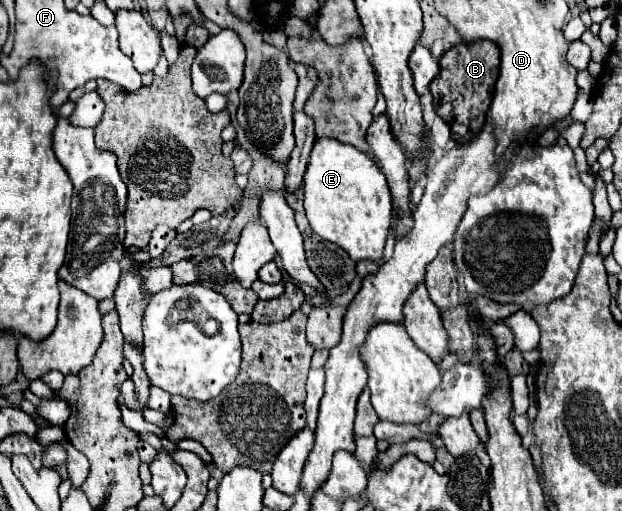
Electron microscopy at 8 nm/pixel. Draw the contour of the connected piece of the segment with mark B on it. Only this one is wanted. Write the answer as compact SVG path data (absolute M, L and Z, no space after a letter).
M491 41L461 43L439 59L439 75L431 81L435 113L447 121L455 143L473 141L487 123L487 111L493 99L495 81L499 77L499 49Z

